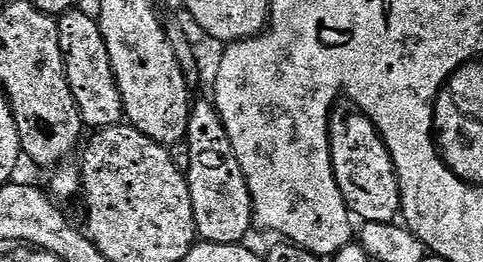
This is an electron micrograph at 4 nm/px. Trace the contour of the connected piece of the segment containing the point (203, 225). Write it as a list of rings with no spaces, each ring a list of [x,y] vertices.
[[[209,99],[193,105],[190,110],[188,134],[184,141],[185,147],[190,147],[190,172],[185,173],[190,184],[190,197],[194,211],[194,226],[197,235],[208,244],[242,244],[249,234],[250,227],[256,224],[254,200],[250,196],[250,182],[242,169],[239,153],[234,151],[234,141],[228,134],[217,108]]]

